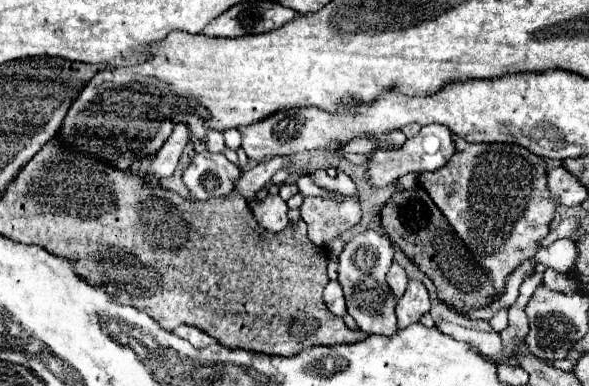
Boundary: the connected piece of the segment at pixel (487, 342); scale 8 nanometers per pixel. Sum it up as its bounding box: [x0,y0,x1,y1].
[435,320,507,362]

